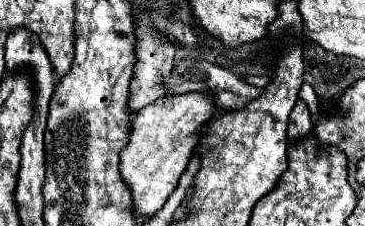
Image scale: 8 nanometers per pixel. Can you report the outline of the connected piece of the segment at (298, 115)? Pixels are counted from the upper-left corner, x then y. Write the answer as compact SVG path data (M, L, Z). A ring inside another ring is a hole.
M298 99L292 113L290 113L290 123L288 123L288 141L294 143L306 135L312 133L312 117L308 111L308 105Z

